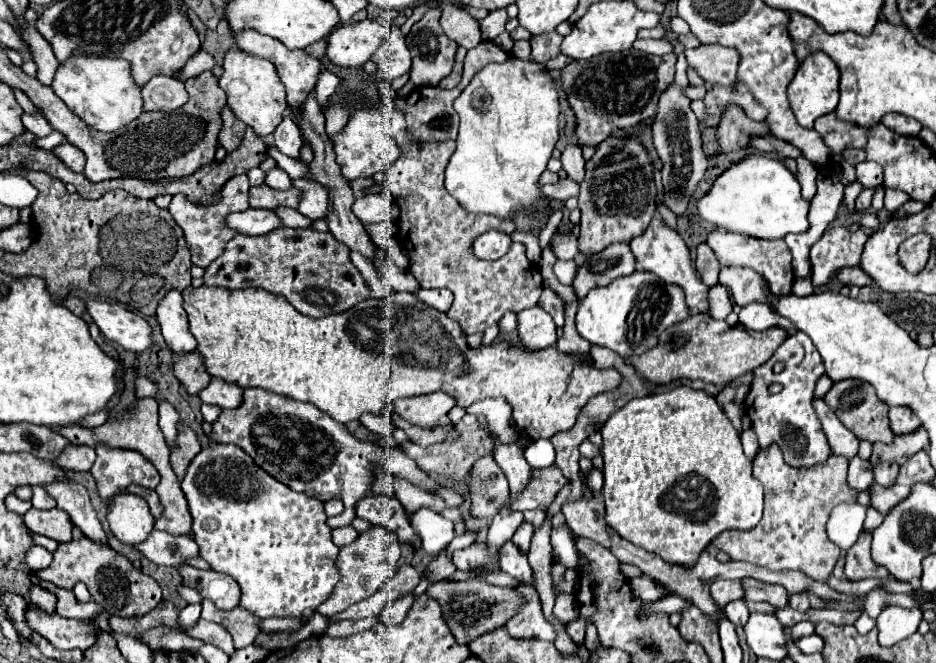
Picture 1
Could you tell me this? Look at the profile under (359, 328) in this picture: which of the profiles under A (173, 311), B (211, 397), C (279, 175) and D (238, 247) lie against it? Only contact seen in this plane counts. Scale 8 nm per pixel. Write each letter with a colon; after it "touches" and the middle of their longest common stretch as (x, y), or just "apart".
A: touches (188, 320)
B: touches (228, 381)
C: apart
D: touches (285, 299)

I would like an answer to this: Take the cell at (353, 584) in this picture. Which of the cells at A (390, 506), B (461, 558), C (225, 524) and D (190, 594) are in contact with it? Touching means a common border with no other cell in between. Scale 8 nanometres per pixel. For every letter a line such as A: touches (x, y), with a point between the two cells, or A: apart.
A: touches (385, 527)
B: apart
C: touches (336, 583)
D: apart

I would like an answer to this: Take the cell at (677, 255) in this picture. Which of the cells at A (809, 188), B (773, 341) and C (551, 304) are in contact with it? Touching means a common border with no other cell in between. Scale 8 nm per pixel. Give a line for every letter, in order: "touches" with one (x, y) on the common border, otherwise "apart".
A: apart
B: touches (699, 312)
C: apart

